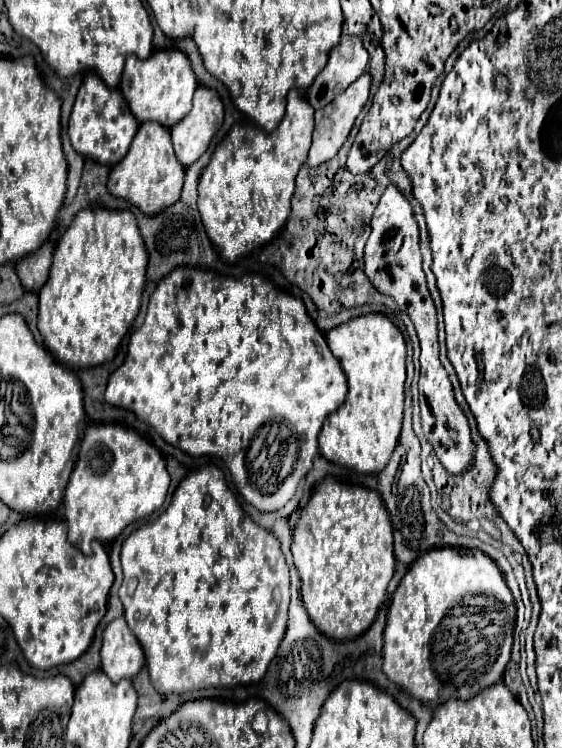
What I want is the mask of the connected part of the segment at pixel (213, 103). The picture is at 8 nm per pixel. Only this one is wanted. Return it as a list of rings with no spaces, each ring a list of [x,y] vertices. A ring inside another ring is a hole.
[[[200,85],[194,93],[192,111],[170,129],[176,157],[184,167],[192,165],[204,155],[216,131],[222,127],[222,121],[224,107],[218,93]]]

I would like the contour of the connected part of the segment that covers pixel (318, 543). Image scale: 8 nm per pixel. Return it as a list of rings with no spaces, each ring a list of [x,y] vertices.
[[[326,477],[300,513],[292,555],[302,579],[302,601],[316,629],[334,641],[362,635],[376,619],[396,567],[392,525],[380,495]]]

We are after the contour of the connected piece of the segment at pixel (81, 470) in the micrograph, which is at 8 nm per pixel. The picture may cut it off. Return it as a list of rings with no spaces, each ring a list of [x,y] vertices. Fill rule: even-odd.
[[[90,425],[80,445],[78,461],[68,479],[64,495],[68,541],[86,555],[90,555],[90,543],[94,539],[98,539],[100,543],[112,543],[132,521],[148,517],[158,507],[162,507],[168,485],[170,485],[170,475],[166,471],[164,457],[152,443],[148,443],[136,431],[126,429],[122,425]]]

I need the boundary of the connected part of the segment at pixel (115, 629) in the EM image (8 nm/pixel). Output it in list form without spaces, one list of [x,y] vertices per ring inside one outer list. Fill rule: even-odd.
[[[124,617],[114,619],[106,627],[100,657],[102,671],[112,677],[112,681],[134,679],[134,675],[138,675],[138,671],[144,667],[142,647],[134,633],[128,629]]]

